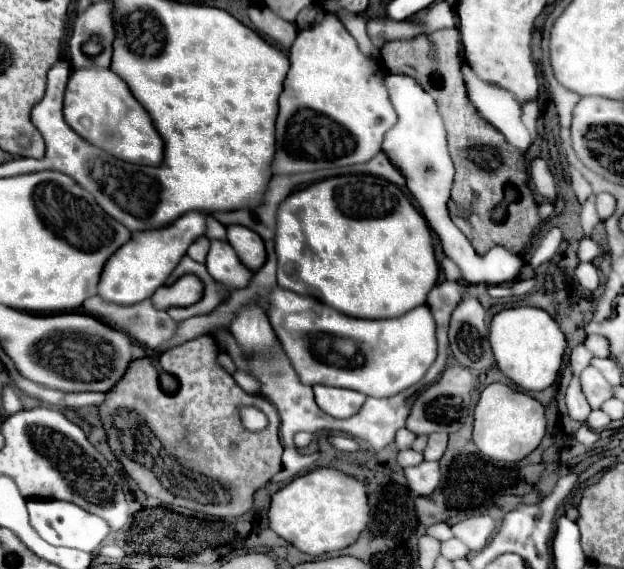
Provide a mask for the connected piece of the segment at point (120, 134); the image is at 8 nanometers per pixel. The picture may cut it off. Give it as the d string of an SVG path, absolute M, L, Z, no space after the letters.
M109 68L105 70L73 70L63 106L65 122L89 144L101 148L109 156L145 166L159 166L163 160L163 142L145 108L133 98L129 88Z

